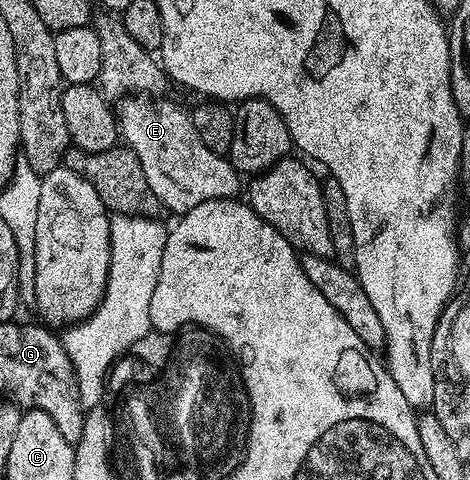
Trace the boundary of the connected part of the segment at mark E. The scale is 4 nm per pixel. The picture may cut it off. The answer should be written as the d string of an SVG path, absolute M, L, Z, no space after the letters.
M130 97L120 107L120 135L125 146L140 157L140 169L148 177L152 193L167 212L191 211L213 199L233 200L244 183L240 172L230 164L229 158L212 153L196 133L190 111L174 103L160 102L154 97Z

